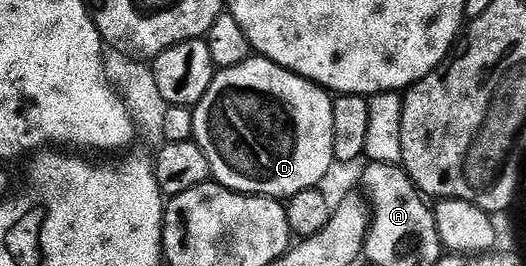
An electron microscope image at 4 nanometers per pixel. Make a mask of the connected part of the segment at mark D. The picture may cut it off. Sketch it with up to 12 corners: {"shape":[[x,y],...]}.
{"shape":[[252,56],[193,107],[213,181],[288,200],[334,161],[334,98]]}

